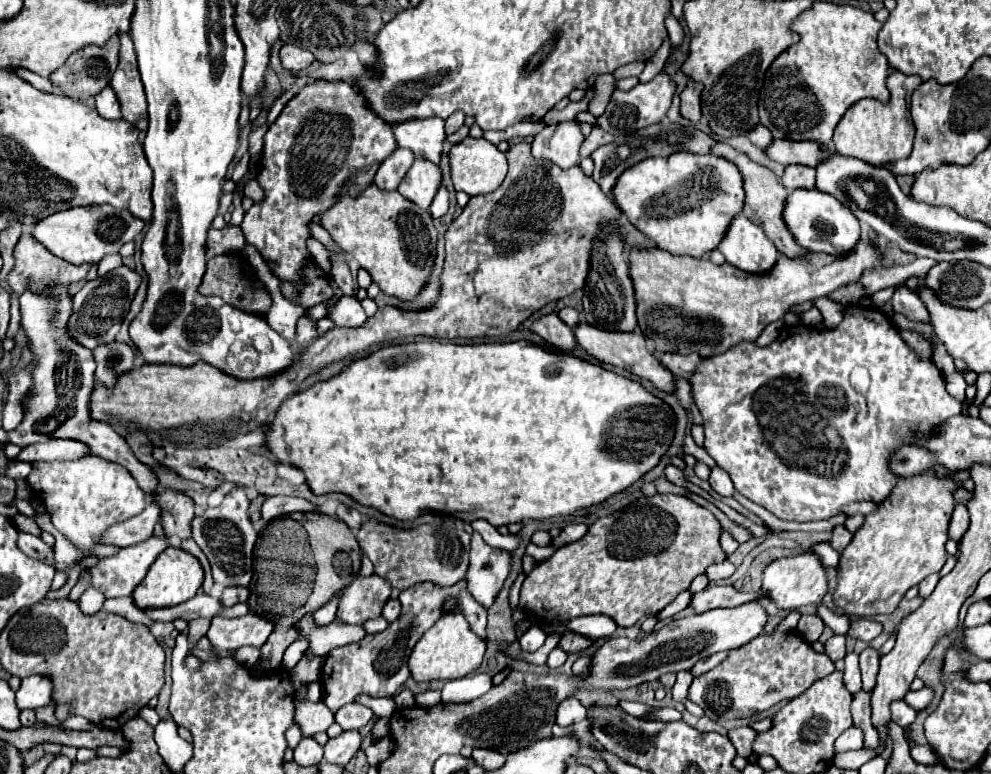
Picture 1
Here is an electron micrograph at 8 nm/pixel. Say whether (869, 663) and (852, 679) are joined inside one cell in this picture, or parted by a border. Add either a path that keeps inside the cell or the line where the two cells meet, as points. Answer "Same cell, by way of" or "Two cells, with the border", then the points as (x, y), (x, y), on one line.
Two cells, with the border (858, 655), (858, 665), (861, 668), (863, 689)

